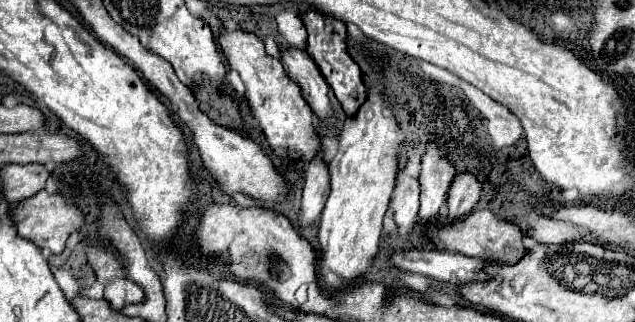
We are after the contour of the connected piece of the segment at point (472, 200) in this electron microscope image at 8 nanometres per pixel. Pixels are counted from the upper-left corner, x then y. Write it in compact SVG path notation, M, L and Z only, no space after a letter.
M459 173L449 191L447 191L447 205L449 205L449 219L461 219L473 211L479 201L481 183L471 173Z

